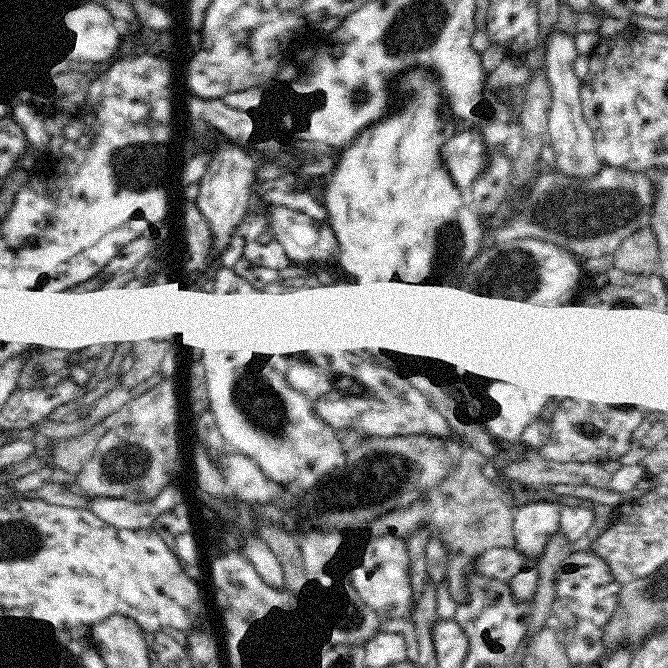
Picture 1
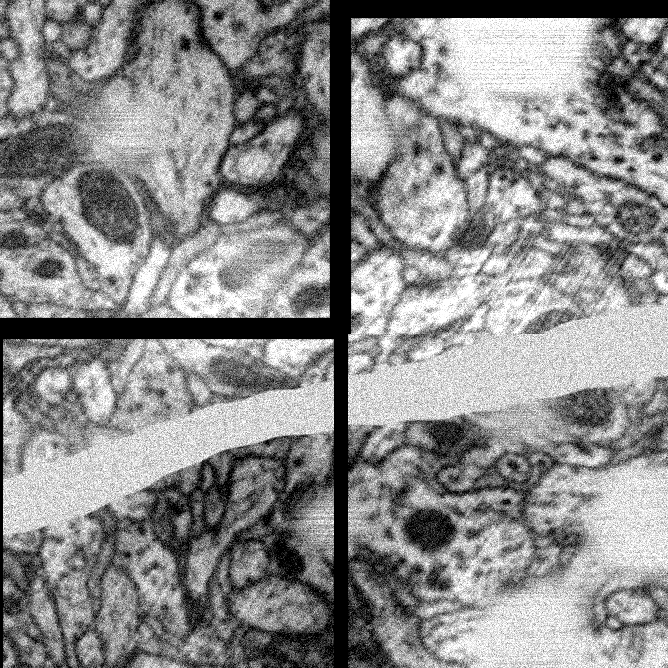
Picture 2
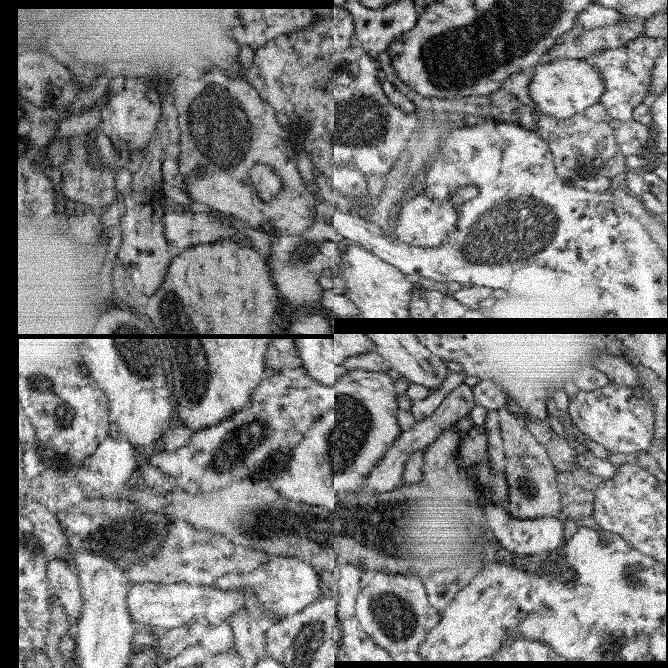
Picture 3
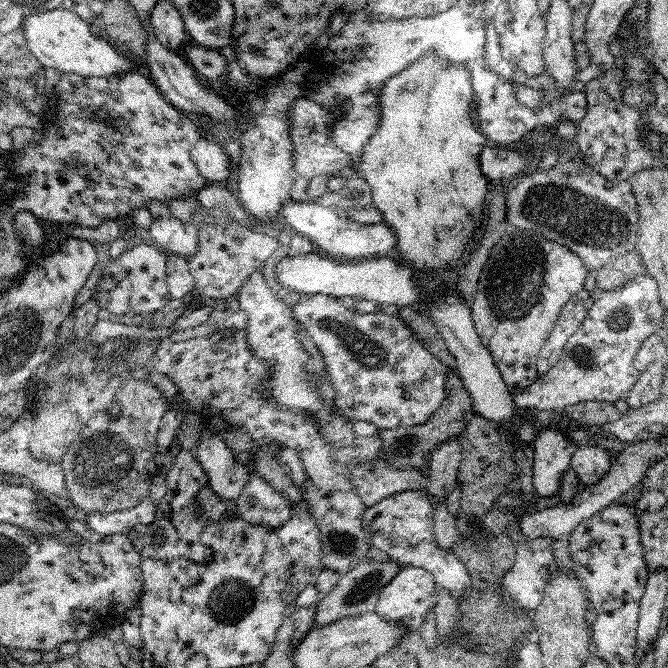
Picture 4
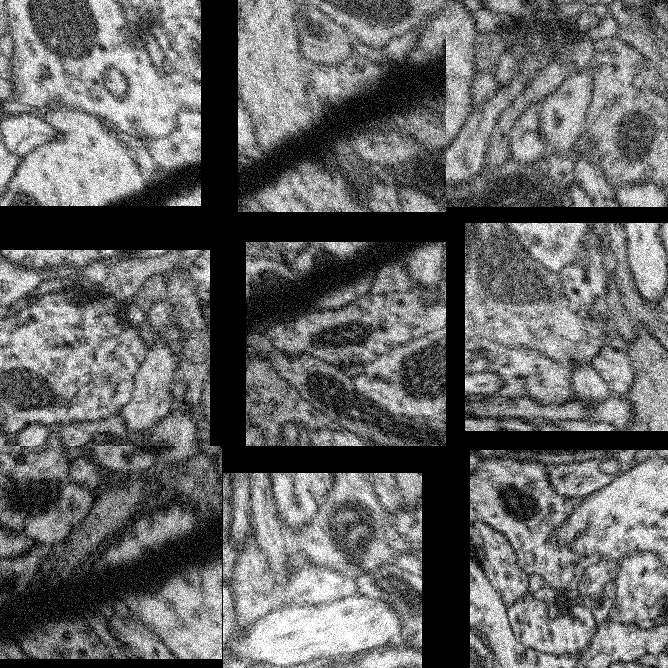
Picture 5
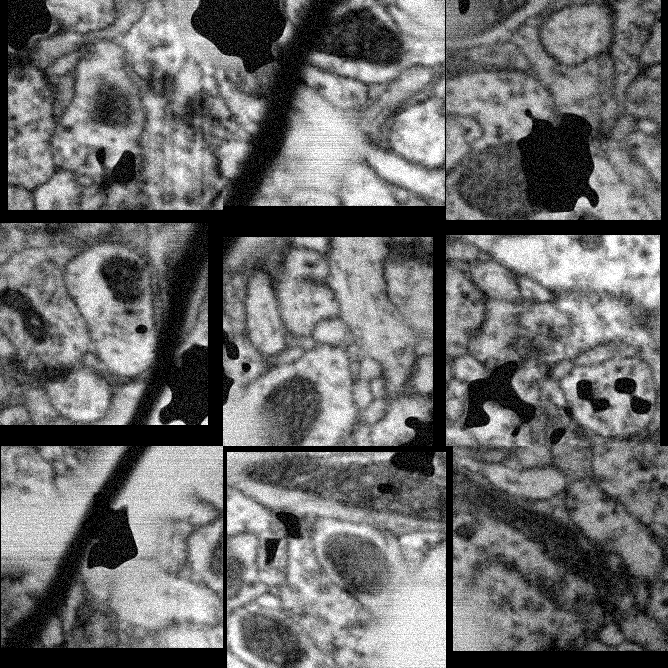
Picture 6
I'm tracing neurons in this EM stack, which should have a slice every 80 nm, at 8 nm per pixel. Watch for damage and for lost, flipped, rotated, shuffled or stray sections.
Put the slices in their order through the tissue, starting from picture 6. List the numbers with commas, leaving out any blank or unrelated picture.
6, 3, 5, 1, 2, 4

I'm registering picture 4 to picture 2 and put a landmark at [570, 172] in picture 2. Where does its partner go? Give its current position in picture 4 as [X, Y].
[78, 262]

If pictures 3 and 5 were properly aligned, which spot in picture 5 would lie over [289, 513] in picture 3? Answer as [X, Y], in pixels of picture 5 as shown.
[351, 398]

